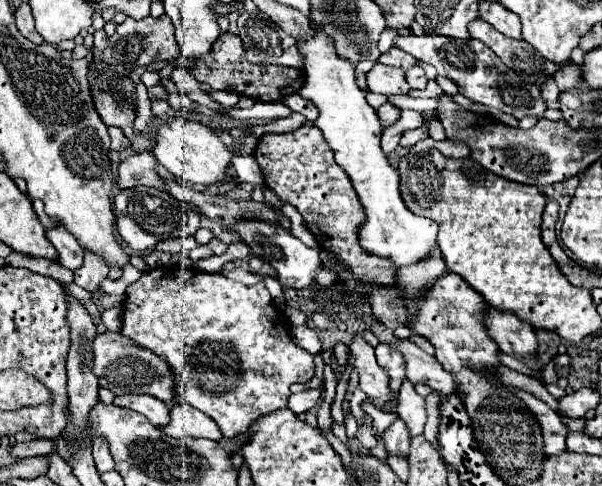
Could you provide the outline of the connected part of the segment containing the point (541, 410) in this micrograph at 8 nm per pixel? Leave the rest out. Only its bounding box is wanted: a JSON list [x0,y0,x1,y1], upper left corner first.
[512,388,570,456]

